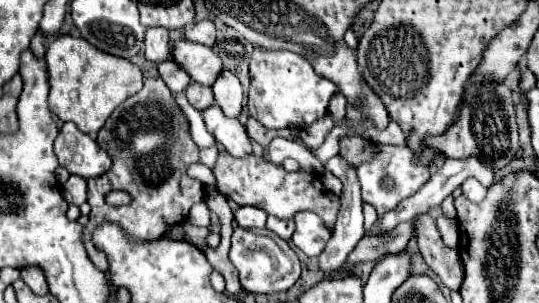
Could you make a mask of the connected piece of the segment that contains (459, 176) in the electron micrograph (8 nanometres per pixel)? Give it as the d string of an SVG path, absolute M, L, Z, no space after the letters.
M469 157L469 159L445 159L445 163L443 163L437 171L433 171L433 175L431 175L431 179L425 183L425 187L421 187L421 191L417 191L417 195L413 195L413 197L409 197L409 199L403 199L395 209L391 209L389 213L385 213L383 219L377 219L377 221L375 221L375 225L373 225L375 231L377 231L377 233L389 233L389 231L393 231L399 223L405 223L405 221L413 219L415 215L427 213L431 207L441 205L441 201L443 201L447 195L451 195L467 177L475 177L475 179L479 179L485 187L489 187L489 185L493 183L493 167L485 165L479 157Z

